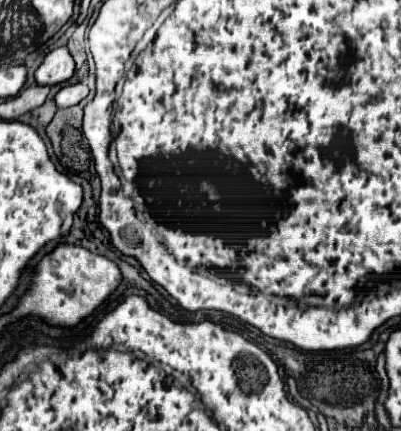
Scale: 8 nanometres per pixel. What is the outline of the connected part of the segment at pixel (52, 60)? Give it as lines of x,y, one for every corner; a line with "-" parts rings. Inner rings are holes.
57,47
37,67
35,79
39,85
57,85
57,83
69,81
73,71
75,71
75,61
73,61
69,49

